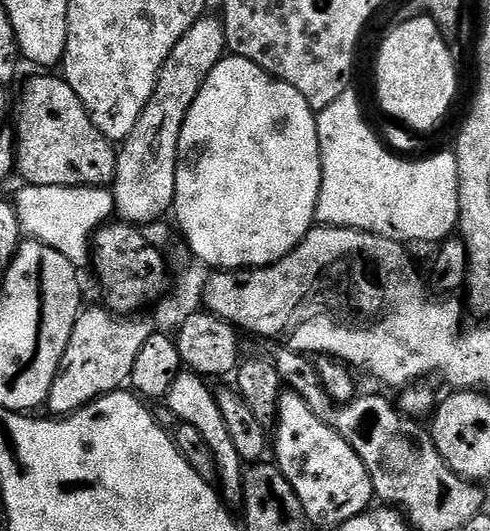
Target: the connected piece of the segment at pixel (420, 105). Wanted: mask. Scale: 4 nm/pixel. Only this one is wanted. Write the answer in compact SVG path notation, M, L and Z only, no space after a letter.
M428 16L405 20L397 25L381 42L380 53L376 56L376 96L386 115L401 120L406 127L416 132L428 132L443 122L444 115L451 110L456 100L456 60L448 49L451 48L449 41L442 38L438 26L434 26Z

